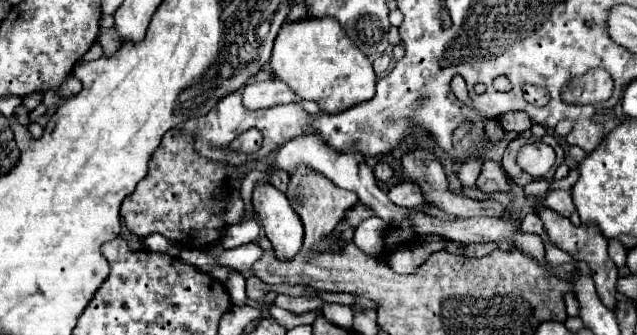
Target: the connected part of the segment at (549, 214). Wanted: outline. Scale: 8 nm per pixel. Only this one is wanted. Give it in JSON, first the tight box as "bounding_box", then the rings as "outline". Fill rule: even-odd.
{"bounding_box":[537,205,617,309],"outline":[[[541,205],[537,207],[537,215],[543,219],[543,225],[545,225],[545,233],[549,235],[551,243],[561,247],[563,251],[567,251],[575,261],[587,261],[587,265],[591,267],[591,275],[593,275],[593,281],[595,281],[595,287],[597,287],[597,295],[601,299],[601,303],[609,309],[615,309],[617,305],[617,267],[615,263],[611,261],[609,253],[607,253],[607,239],[601,237],[601,233],[595,229],[595,227],[575,227],[567,217],[551,211],[551,209],[543,209]]]}

